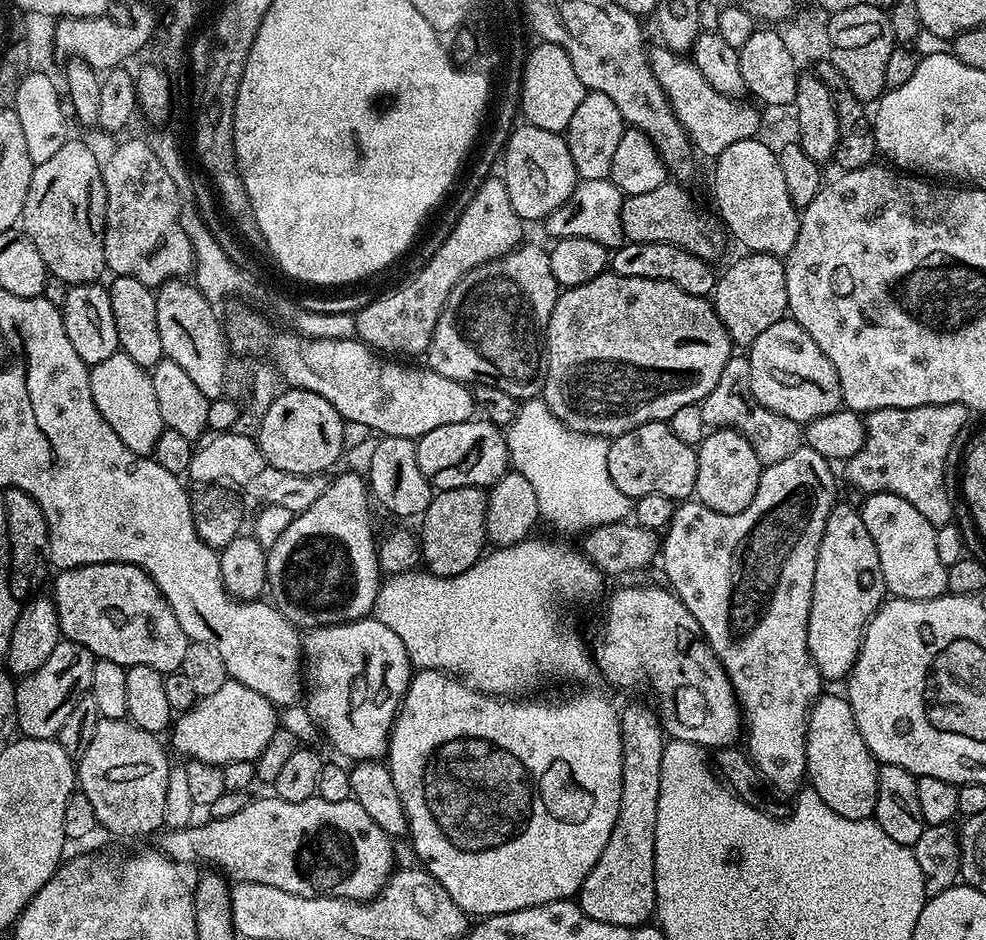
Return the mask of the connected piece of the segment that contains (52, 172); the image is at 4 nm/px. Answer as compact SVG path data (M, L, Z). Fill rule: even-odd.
M69 138L62 146L62 150L58 150L48 159L47 162L35 165L30 178L30 190L26 190L26 202L24 203L24 215L22 217L22 230L32 239L34 246L38 246L38 254L42 254L42 262L48 267L49 273L53 277L56 276L60 280L65 280L65 285L74 284L90 284L101 279L100 275L105 275L104 266L104 223L106 222L106 186L102 178L102 160L98 155L95 156L82 141L76 138Z

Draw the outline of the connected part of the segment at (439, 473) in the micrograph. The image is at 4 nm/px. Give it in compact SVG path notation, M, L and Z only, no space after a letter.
M483 418L462 423L447 423L416 440L418 466L435 489L458 489L462 486L490 488L510 466L507 439L495 424Z

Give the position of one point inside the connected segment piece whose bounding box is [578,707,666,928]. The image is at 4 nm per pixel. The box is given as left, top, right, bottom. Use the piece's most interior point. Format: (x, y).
(620, 890)

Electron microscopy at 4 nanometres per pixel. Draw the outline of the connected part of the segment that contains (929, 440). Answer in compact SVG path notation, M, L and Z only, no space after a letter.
M919 404L913 408L874 408L864 421L864 445L858 454L843 461L844 476L860 491L860 494L885 492L906 498L914 510L919 510L936 529L953 523L952 496L948 493L948 480L944 471L948 468L948 455L960 436L970 416L970 410L961 404Z

